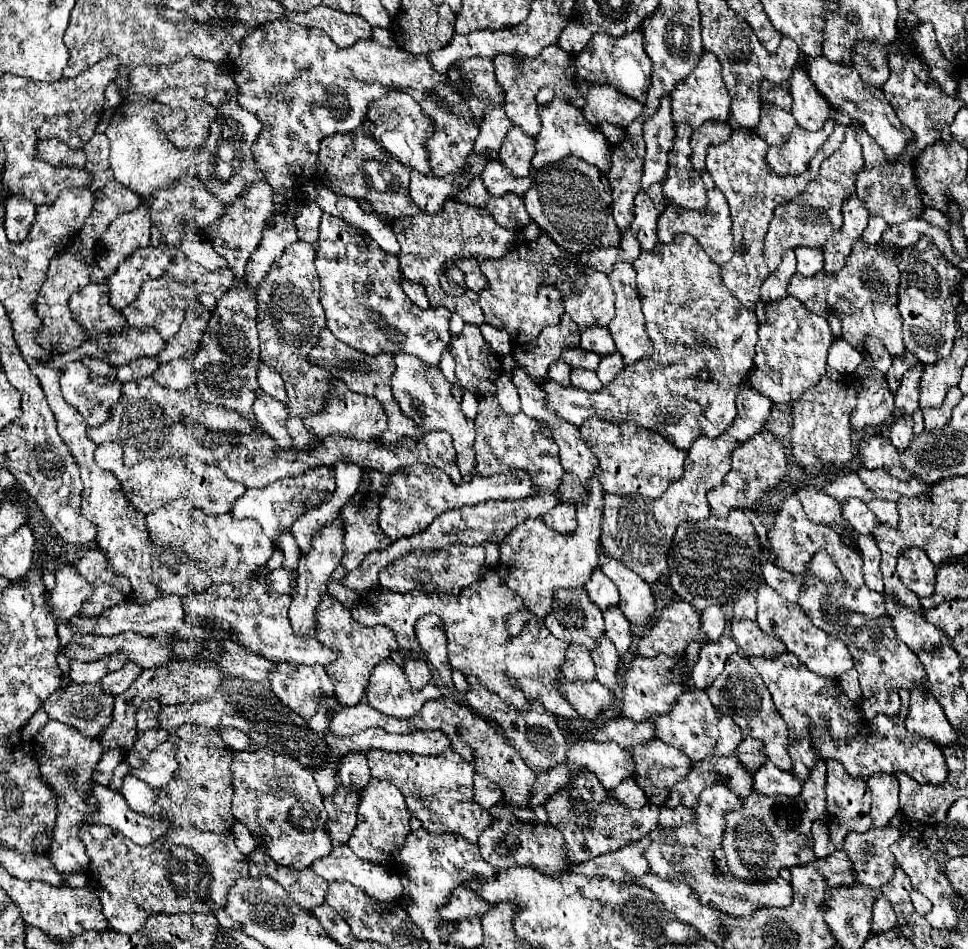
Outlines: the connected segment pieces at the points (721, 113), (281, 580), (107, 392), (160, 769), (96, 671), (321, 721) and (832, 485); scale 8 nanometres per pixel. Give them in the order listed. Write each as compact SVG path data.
M704 53L696 71L692 71L684 83L680 83L676 87L676 91L672 91L672 119L674 125L678 123L688 123L692 129L698 129L702 123L710 121L710 119L728 119L728 111L730 111L730 95L728 89L724 87L722 75L720 75L720 61L712 55L712 53Z
M276 569L272 573L268 573L264 577L264 581L268 585L272 585L272 589L276 589L276 593L286 595L290 593L290 581L292 581L292 571L284 571L284 569Z
M70 361L60 373L60 389L64 399L86 419L90 427L102 425L108 419L112 403L120 399L120 381L94 385L88 379L88 369L80 361Z
M178 729L170 731L170 737L164 741L164 745L150 751L148 759L140 769L130 769L130 775L146 781L152 789L164 787L178 771L178 761L174 757L176 749L178 749Z
M112 655L112 657L90 661L90 663L72 661L70 677L76 683L98 683L106 673L118 671L120 667L124 667L124 663L126 663L124 655Z
M316 713L312 719L310 719L310 723L308 723L308 727L312 727L312 731L316 731L318 735L324 735L326 731L328 731L328 713Z
M840 473L840 475L830 475L828 485L826 485L826 493L830 497L834 497L836 501L844 503L852 497L862 499L864 503L870 503L874 499L872 491L868 491L868 487L864 487L862 479L856 473Z

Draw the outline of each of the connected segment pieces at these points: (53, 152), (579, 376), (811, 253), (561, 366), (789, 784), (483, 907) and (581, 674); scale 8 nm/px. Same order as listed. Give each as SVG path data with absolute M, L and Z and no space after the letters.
M58 139L40 141L38 143L38 159L46 161L46 163L54 163L54 165L76 165L76 167L84 167L84 161L86 161L82 149L74 151Z
M574 369L572 371L572 387L580 387L584 391L600 391L602 383L598 381L594 371L586 371L586 369Z
M800 247L796 251L798 273L804 277L812 277L822 269L822 251L818 247Z
M560 359L560 361L556 361L552 367L550 367L550 371L548 371L548 375L550 375L550 379L552 381L556 381L556 383L560 383L560 385L570 385L570 367Z
M766 761L754 773L754 789L758 793L762 793L762 795L768 795L768 797L784 795L788 799L794 799L794 795L800 795L802 785L800 785L800 781L792 773L780 771L770 761Z
M458 887L452 893L450 905L440 909L440 917L442 919L470 919L476 915L484 915L490 909L490 905L474 891L470 891L468 887Z
M572 645L572 647L568 647L566 655L568 655L568 659L564 663L562 673L568 681L592 681L592 679L596 679L592 657L584 647Z

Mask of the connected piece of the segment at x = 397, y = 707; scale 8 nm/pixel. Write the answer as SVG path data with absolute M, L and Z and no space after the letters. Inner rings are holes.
M394 661L378 663L370 675L370 685L366 691L366 703L392 717L412 717L420 713L426 701L438 697L442 697L442 691L432 681L418 693L410 691L402 667Z

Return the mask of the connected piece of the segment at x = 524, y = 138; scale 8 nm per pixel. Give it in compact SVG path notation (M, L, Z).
M512 125L500 147L498 157L516 177L526 177L530 173L530 161L534 153L536 153L536 137L524 135L520 127Z

